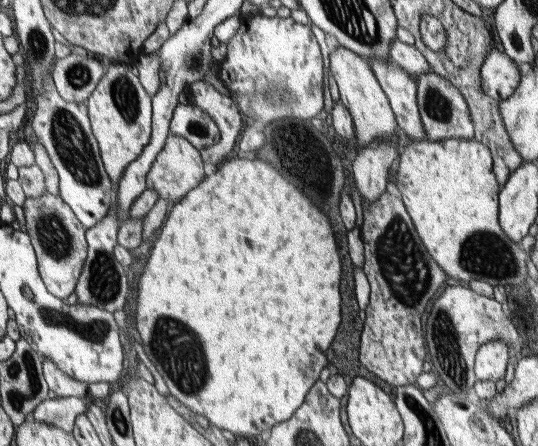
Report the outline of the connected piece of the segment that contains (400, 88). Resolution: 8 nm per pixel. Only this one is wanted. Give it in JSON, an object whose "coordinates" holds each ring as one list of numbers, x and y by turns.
{"coordinates":[[372,60,368,64,372,66,372,72,376,74,384,94,388,96,390,108,396,116,396,124,400,124,400,130,404,130,406,138,410,140,424,140,426,128,420,118,420,108,416,100,418,90,414,78,392,62]]}

